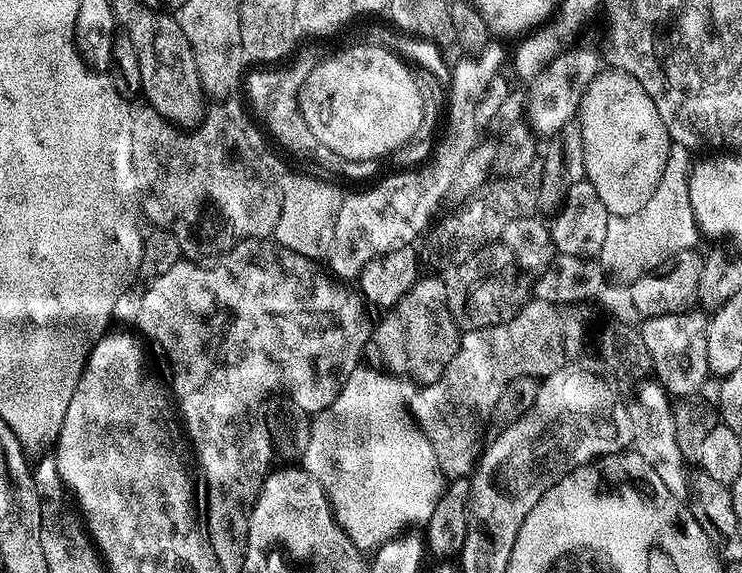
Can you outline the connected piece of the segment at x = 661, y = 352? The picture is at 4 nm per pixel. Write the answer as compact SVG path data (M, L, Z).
M693 310L691 312L679 312L678 314L666 314L665 316L649 316L639 325L640 333L642 334L642 342L646 346L646 350L652 359L652 370L655 379L659 380L665 392L672 398L692 398L697 395L696 392L704 384L704 379L709 379L708 363L706 362L706 330L708 329L708 316L703 311Z

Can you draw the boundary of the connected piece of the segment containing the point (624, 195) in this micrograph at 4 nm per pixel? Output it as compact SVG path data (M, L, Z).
M612 66L600 70L584 90L578 123L582 138L583 175L598 190L609 216L638 214L658 190L670 151L668 131L658 115L654 98L642 90L642 82Z

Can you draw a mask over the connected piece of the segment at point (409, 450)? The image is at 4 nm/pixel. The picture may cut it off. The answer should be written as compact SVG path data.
M356 367L346 378L338 398L311 417L310 446L306 446L302 467L327 497L336 525L354 547L368 554L397 539L403 528L412 530L415 524L427 525L444 493L446 477L438 466L438 458L434 458L434 448L412 419L409 385L385 371L364 367Z

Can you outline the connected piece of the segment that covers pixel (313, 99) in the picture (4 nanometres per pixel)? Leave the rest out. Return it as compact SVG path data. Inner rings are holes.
M356 44L345 52L325 55L320 64L310 70L300 90L302 118L310 125L317 145L328 147L334 154L348 160L375 160L396 152L419 128L424 120L426 105L417 83L412 77L413 69L407 68L388 48L376 44Z

